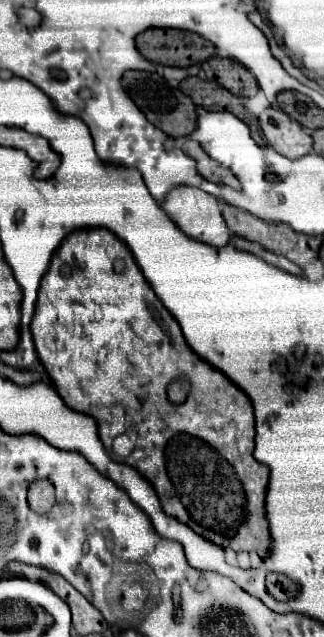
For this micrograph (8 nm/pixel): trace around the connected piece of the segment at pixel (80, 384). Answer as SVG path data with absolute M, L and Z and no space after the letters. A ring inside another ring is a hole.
M85 229L71 233L53 255L51 267L41 281L43 289L39 289L39 297L43 305L59 305L61 297L57 295L57 285L63 285L61 305L65 305L65 315L59 309L53 309L53 329L47 333L47 329L43 331L33 327L33 335L37 337L39 359L51 375L63 401L71 409L95 417L99 425L99 439L107 451L111 449L113 439L121 435L115 433L115 429L129 429L135 423L139 439L135 443L135 451L131 457L123 459L123 463L137 469L153 485L163 511L177 517L217 547L233 549L237 553L255 551L261 559L265 559L271 549L265 515L269 467L257 463L253 457L255 419L249 397L221 371L215 371L209 363L191 353L179 333L177 321L173 321L171 313L153 293L127 245L111 231ZM177 381L189 385L187 395L179 403L169 397L169 389Z

